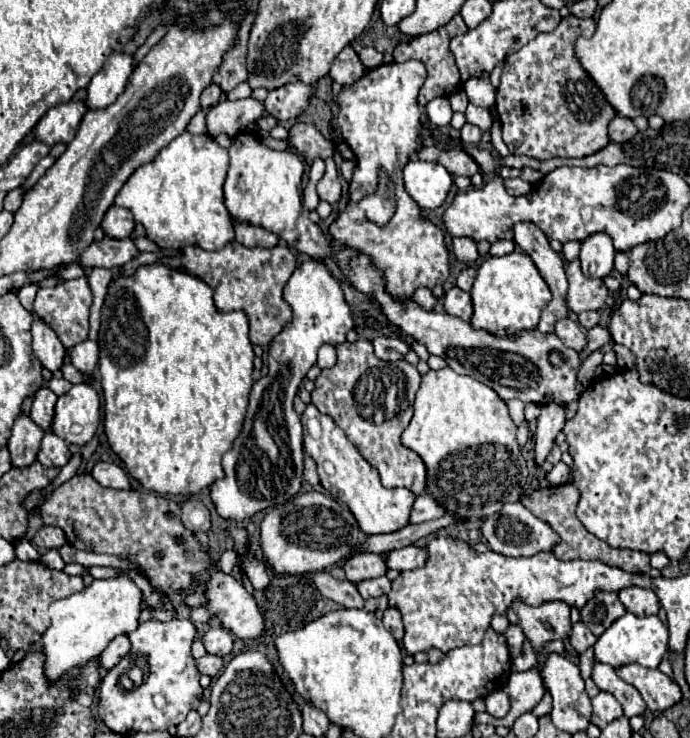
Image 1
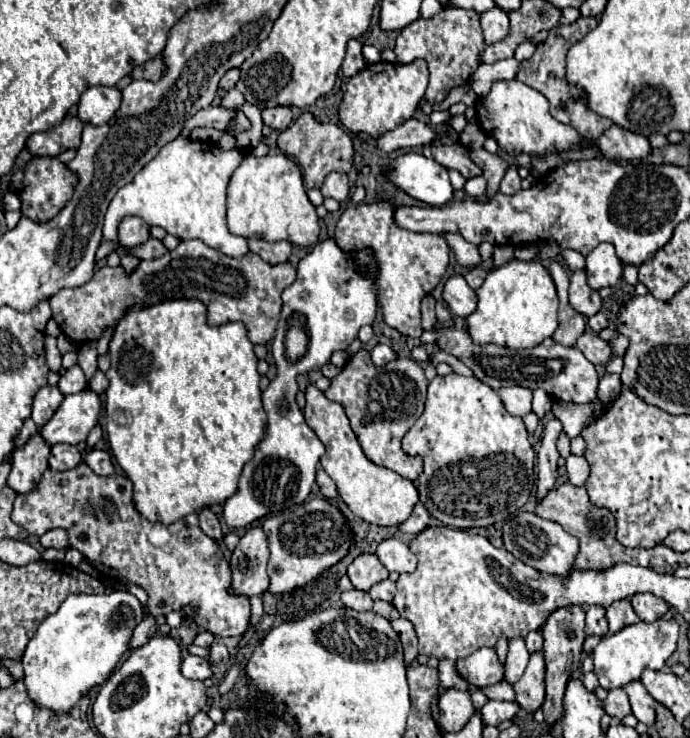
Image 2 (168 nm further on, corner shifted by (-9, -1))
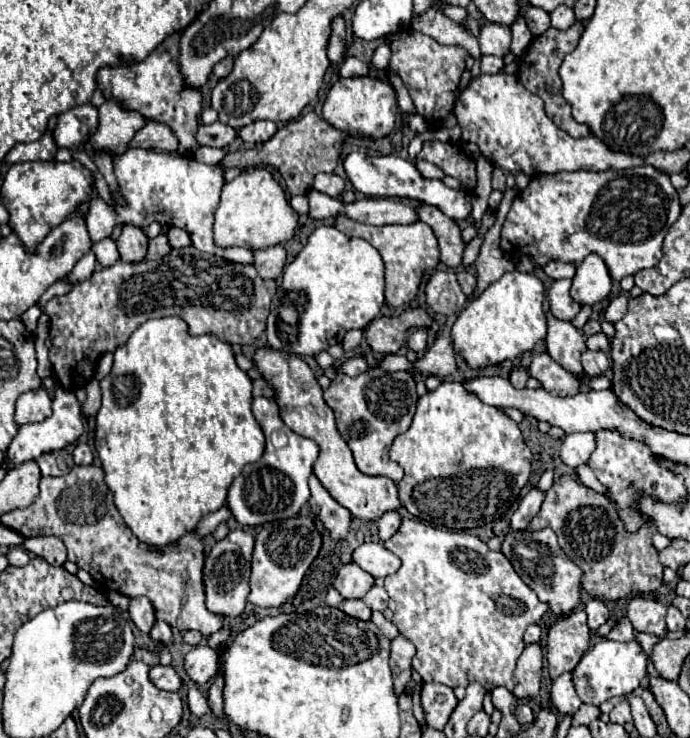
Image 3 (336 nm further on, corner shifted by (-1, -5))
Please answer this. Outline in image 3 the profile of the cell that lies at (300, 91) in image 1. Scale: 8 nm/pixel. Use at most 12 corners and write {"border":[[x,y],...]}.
{"border":[[261,119],[239,131],[247,143],[265,143],[277,131],[275,123]]}

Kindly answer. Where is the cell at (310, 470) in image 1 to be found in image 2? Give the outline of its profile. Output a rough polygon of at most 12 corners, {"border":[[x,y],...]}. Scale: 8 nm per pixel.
{"border":[[317,469],[317,487],[325,499],[337,497],[333,479]]}

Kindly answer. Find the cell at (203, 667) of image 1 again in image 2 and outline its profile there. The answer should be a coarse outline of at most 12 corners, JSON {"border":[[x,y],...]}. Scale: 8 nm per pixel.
{"border":[[201,657],[181,659],[181,675],[203,681],[211,675],[211,665]]}

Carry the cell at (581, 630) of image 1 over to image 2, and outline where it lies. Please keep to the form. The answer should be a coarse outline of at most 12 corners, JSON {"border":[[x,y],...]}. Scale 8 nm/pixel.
{"border":[[587,607],[587,635],[607,633],[605,607]]}

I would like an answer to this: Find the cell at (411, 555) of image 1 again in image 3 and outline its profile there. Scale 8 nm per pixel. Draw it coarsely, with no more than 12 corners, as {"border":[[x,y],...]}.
{"border":[[363,543],[353,561],[373,577],[393,575],[401,559],[383,543]]}

